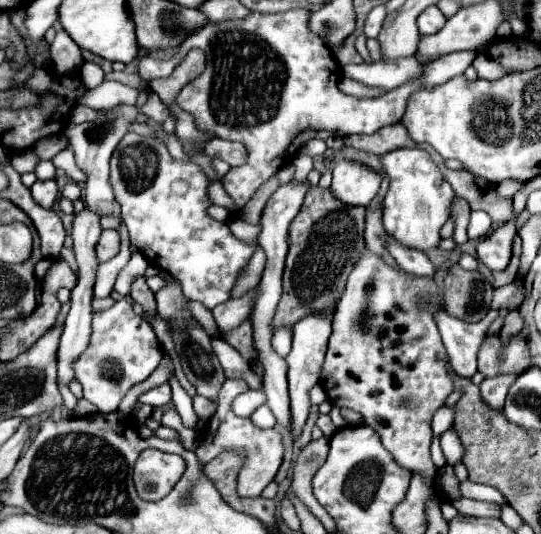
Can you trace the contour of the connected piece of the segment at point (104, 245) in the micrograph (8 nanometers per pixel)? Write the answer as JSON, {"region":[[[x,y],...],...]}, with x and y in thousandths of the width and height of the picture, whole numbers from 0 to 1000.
{"region":[[[190,431],[187,446],[176,461],[179,491],[198,491],[220,472],[220,434],[216,431]]]}

